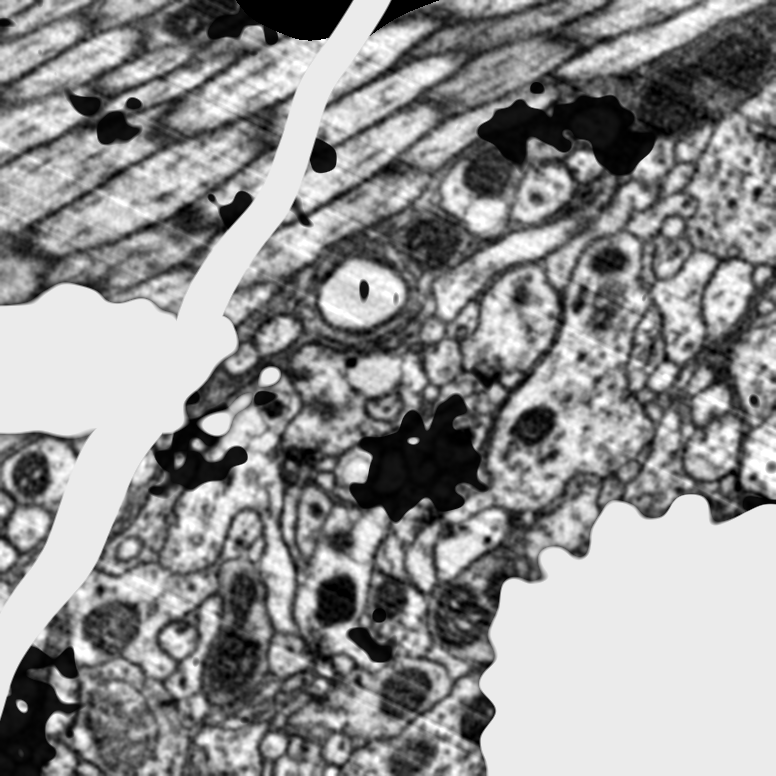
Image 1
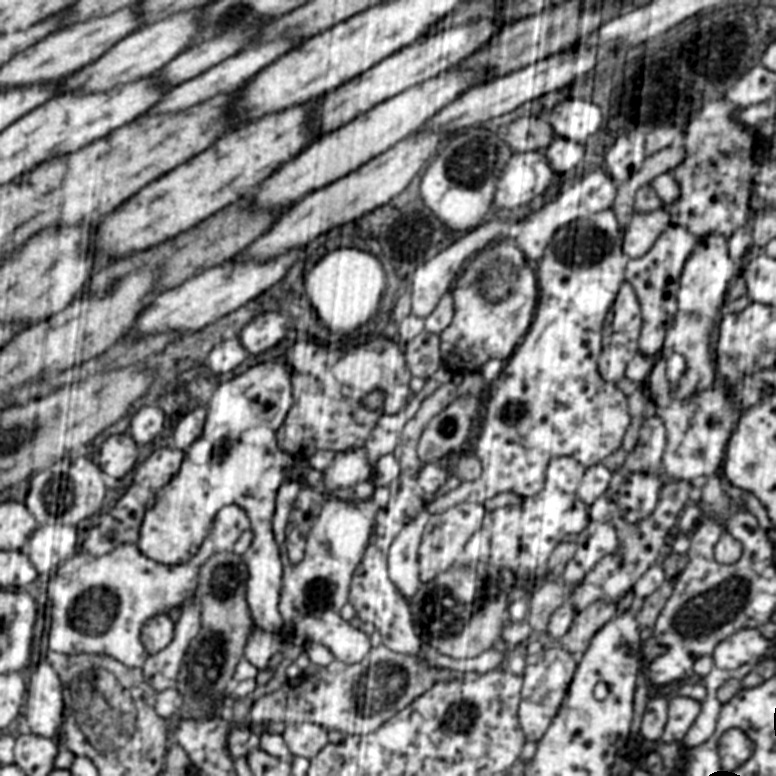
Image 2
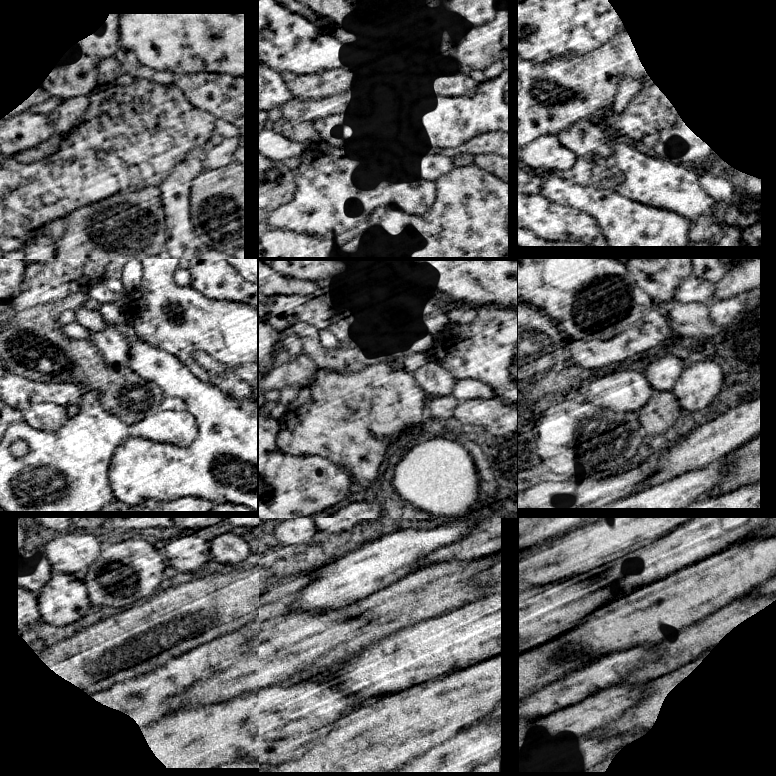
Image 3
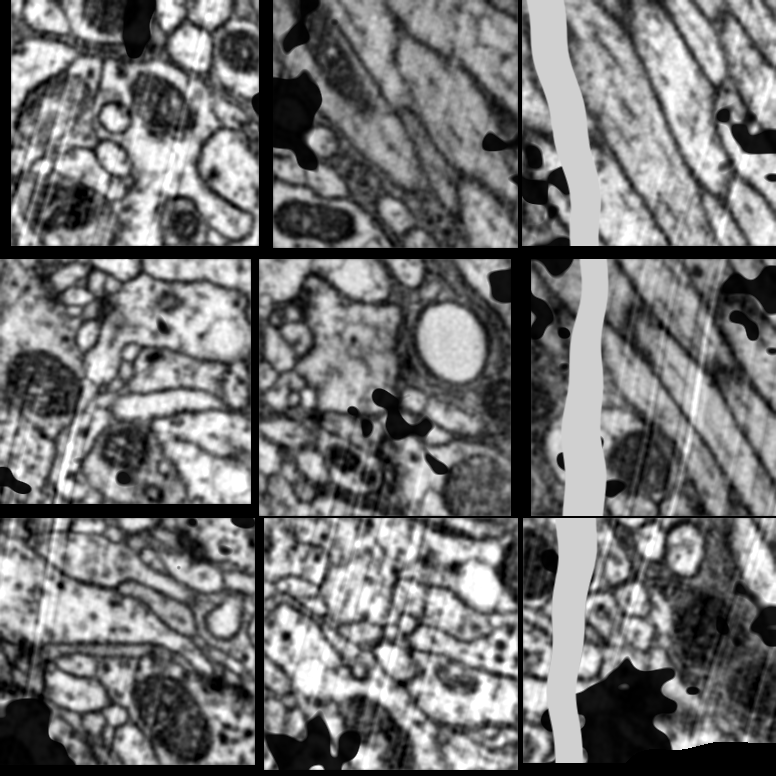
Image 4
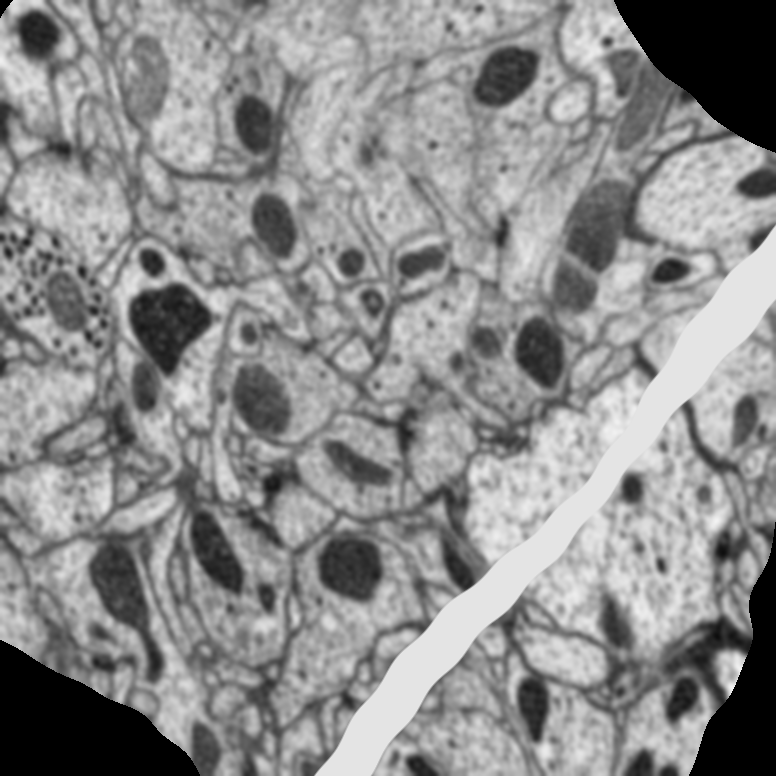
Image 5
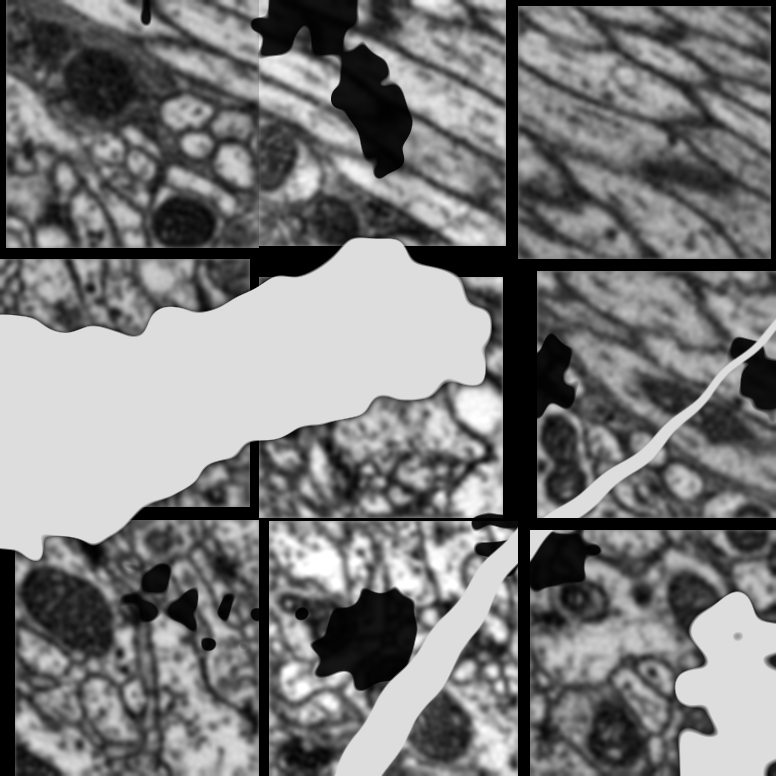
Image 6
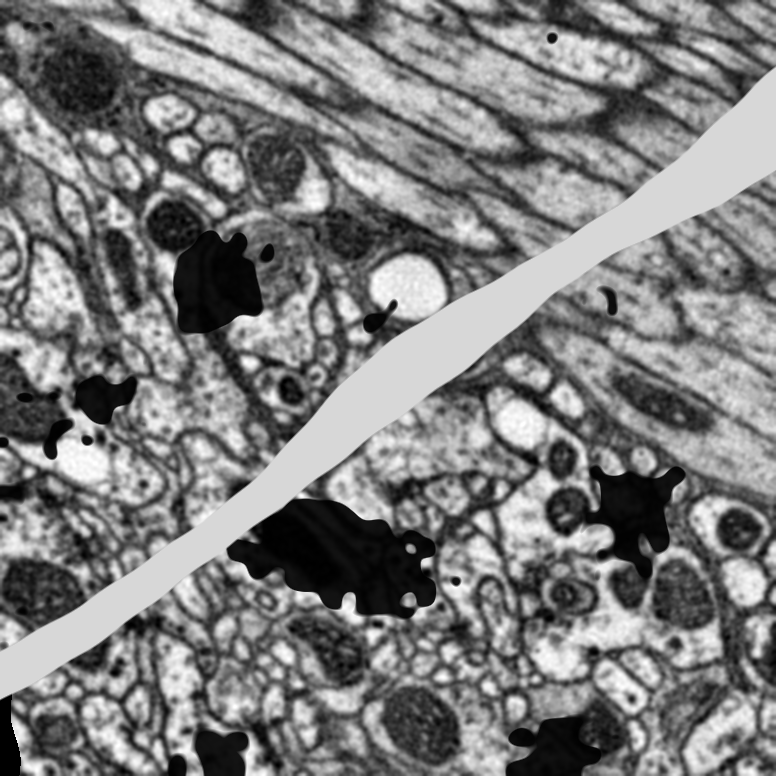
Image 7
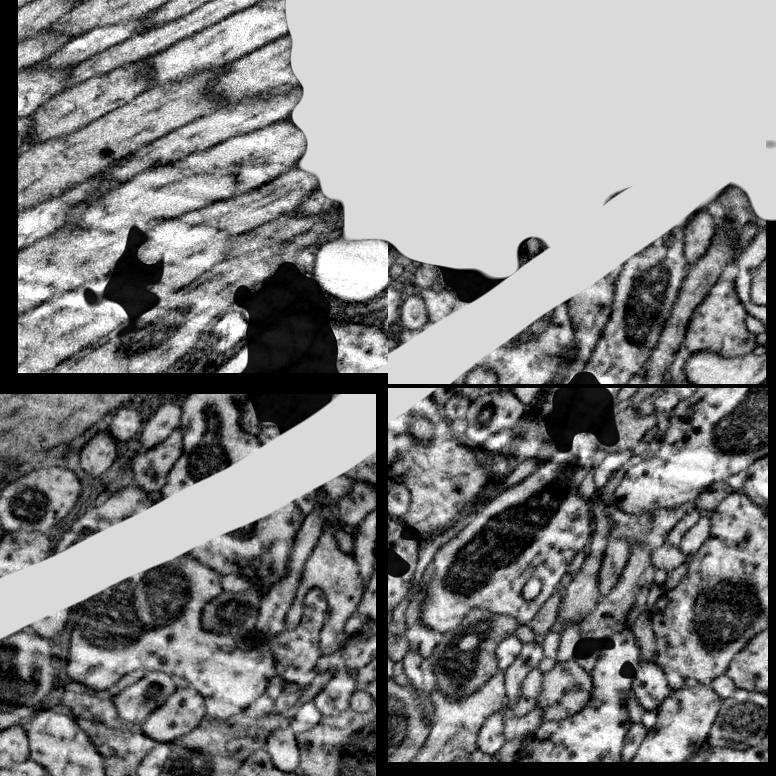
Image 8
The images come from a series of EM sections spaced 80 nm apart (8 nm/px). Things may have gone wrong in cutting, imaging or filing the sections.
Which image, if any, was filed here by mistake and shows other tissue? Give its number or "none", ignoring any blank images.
5

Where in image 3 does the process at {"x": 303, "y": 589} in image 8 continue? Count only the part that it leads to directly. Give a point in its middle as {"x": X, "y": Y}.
{"x": 166, "y": 316}

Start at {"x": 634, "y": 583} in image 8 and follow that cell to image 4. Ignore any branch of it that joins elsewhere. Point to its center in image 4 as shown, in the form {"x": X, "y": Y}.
{"x": 176, "y": 614}

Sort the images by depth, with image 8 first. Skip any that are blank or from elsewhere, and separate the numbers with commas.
8, 7, 6, 4, 3, 2, 1

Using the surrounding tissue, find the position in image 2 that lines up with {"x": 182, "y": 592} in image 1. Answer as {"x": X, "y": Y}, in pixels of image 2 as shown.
{"x": 163, "y": 582}

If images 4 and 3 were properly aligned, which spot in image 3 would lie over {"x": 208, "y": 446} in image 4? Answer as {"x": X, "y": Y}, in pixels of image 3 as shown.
{"x": 284, "y": 241}

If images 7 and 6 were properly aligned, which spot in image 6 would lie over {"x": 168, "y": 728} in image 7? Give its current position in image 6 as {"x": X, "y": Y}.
{"x": 164, "y": 709}

